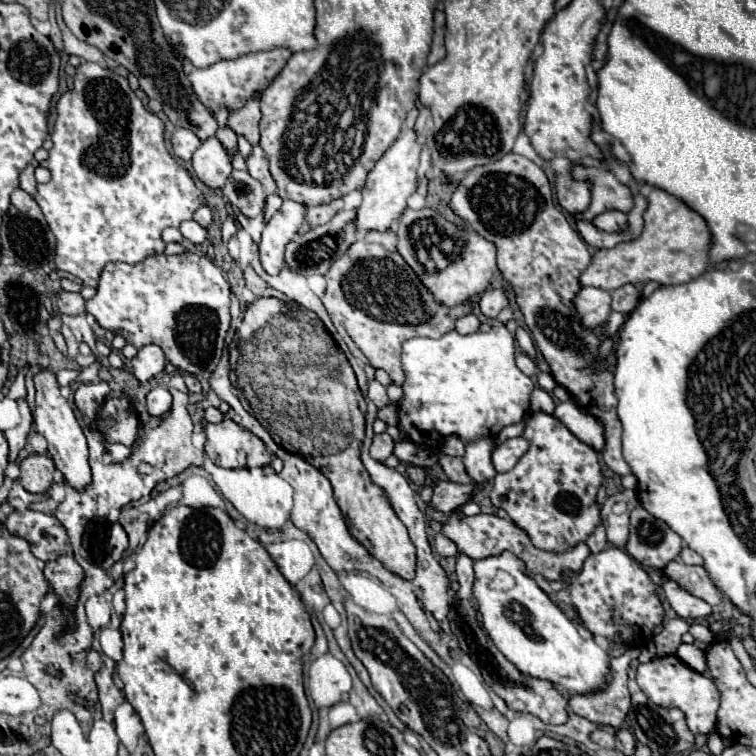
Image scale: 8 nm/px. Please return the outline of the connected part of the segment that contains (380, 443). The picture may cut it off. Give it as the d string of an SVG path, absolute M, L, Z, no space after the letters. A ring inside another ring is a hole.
M376 434L374 436L372 448L370 448L370 456L374 460L384 462L392 454L392 450L394 450L394 442L392 442L392 438L388 434Z

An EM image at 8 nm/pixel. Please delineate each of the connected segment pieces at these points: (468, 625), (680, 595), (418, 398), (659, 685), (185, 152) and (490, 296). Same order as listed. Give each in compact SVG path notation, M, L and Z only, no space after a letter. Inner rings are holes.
M466 554L456 556L456 576L458 576L460 590L454 596L454 606L448 614L448 620L450 620L452 632L458 636L460 648L480 666L484 682L508 704L508 708L534 714L546 724L564 724L566 714L568 714L568 694L562 688L558 688L558 686L554 686L546 680L538 680L538 678L522 674L490 640L486 628L482 626L482 614L472 604L472 600L476 600L474 594L472 594L472 582L474 582L472 564L474 564L474 560L468 558Z
M664 580L662 590L664 590L666 600L670 602L670 606L674 608L674 612L680 618L684 618L684 620L688 620L688 618L692 618L692 620L704 620L704 618L712 616L712 608L704 600L688 594L676 582Z
M504 326L468 336L462 336L454 330L436 340L406 340L402 344L402 368L406 372L406 382L402 386L404 398L398 406L398 428L406 434L406 438L414 440L418 446L430 448L438 448L440 442L452 434L458 434L462 440L476 440L480 436L496 438L504 426L520 422L530 408L530 392L534 390L534 382L518 370L514 358L514 336Z
M660 656L638 666L636 682L640 690L658 706L680 708L686 714L686 722L692 734L712 734L716 732L716 710L720 704L720 692L710 678L698 674L688 664L680 662L676 656Z
M176 128L174 132L174 140L176 140L176 156L180 156L182 160L190 160L192 154L200 148L200 138L196 138L196 134L192 134L186 128Z
M488 288L480 298L480 310L488 318L496 318L502 308L508 306L508 296L504 288Z

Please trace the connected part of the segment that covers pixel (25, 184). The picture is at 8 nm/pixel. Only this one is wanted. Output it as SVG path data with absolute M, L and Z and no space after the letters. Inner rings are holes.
M28 164L26 170L20 174L20 188L28 192L30 196L36 194L36 178L34 178L34 166Z

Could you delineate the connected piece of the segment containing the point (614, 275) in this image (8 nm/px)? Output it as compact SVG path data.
M654 188L648 196L648 210L644 214L644 232L632 242L620 242L610 250L598 250L590 266L580 276L582 286L596 286L602 290L616 290L624 284L658 282L662 286L684 284L698 278L708 268L708 252L712 248L712 234L706 220L686 206L680 198L666 190Z

